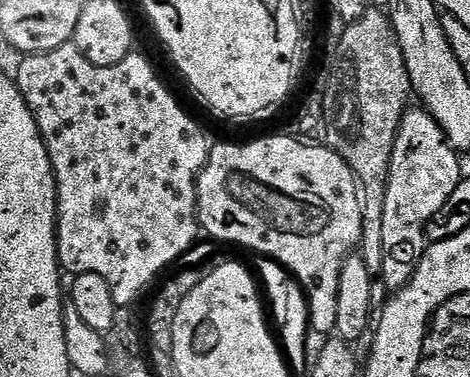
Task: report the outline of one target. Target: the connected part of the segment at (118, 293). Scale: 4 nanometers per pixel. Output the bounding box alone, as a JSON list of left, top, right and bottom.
[16,41,212,308]

